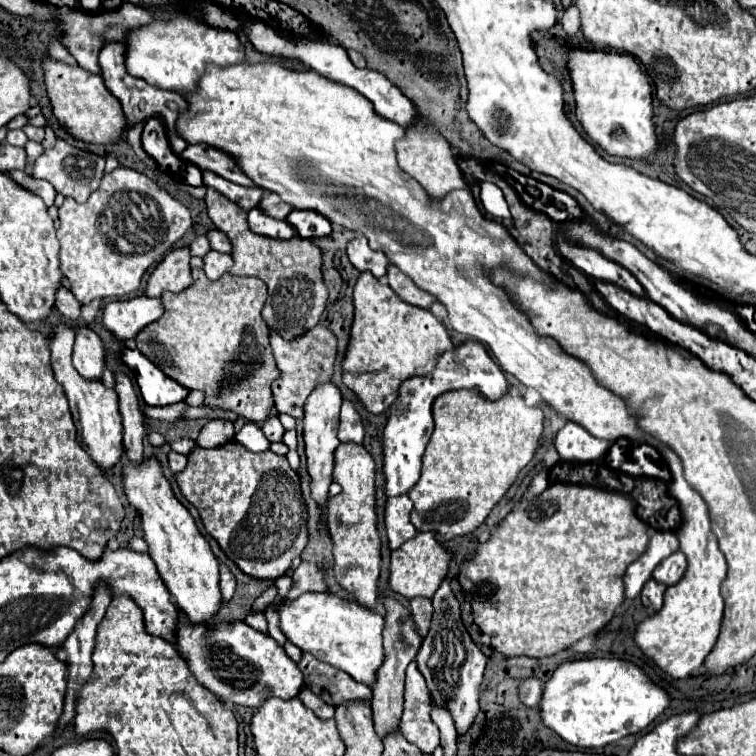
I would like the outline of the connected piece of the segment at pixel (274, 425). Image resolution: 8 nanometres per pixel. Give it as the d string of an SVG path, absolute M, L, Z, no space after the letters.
M269 417L269 419L261 425L261 431L263 431L263 435L265 435L271 443L281 441L281 437L283 437L283 433L285 433L285 429L283 429L283 425L279 423L277 417Z

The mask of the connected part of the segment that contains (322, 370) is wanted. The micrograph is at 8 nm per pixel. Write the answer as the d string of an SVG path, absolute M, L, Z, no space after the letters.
M319 323L317 327L311 329L311 333L305 333L297 341L285 341L285 339L281 339L281 335L271 333L271 347L273 347L277 367L281 371L277 381L273 381L273 385L271 385L275 409L279 413L287 413L295 419L301 419L303 417L303 405L305 405L307 397L311 395L311 391L317 385L331 381L335 351L337 351L337 339L327 327L323 327Z

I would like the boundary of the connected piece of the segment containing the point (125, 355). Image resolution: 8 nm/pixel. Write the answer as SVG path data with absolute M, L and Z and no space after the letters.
M123 349L119 359L133 371L139 393L147 405L171 405L187 397L187 389L157 369L139 349Z

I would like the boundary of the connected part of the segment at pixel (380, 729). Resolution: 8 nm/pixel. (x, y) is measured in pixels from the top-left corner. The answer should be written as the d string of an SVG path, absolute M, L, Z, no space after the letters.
M387 599L385 601L385 665L381 665L381 673L377 677L377 685L373 687L373 725L375 731L379 735L379 739L385 739L389 733L393 735L399 727L401 721L401 713L403 713L403 687L405 687L405 669L407 665L415 659L419 645L421 645L421 637L417 633L417 627L411 619L411 613L407 609L403 609L401 603L397 603L395 599Z

